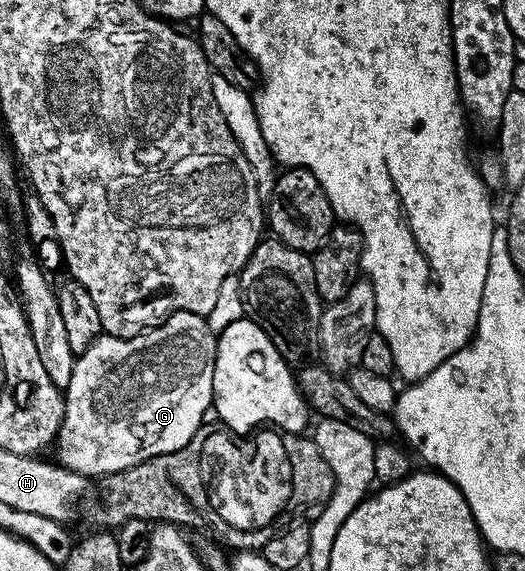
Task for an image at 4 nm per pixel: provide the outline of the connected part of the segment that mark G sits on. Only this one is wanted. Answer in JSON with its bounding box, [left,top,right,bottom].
[55,311,217,477]

